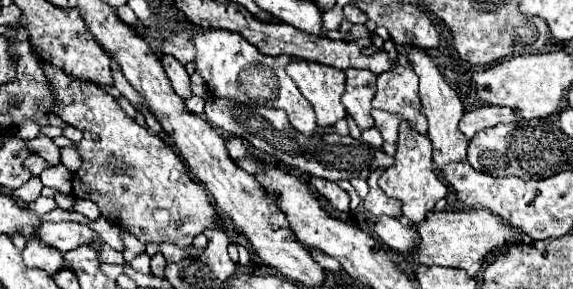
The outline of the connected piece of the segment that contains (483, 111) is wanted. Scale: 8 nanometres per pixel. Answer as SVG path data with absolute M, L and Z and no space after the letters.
M483 105L483 107L477 107L473 111L467 111L461 119L461 133L467 137L467 139L473 139L473 135L481 129L489 129L489 127L495 127L499 123L513 123L513 121L519 121L521 117L517 113L513 113L511 109L505 109L505 107L491 107L491 105Z

